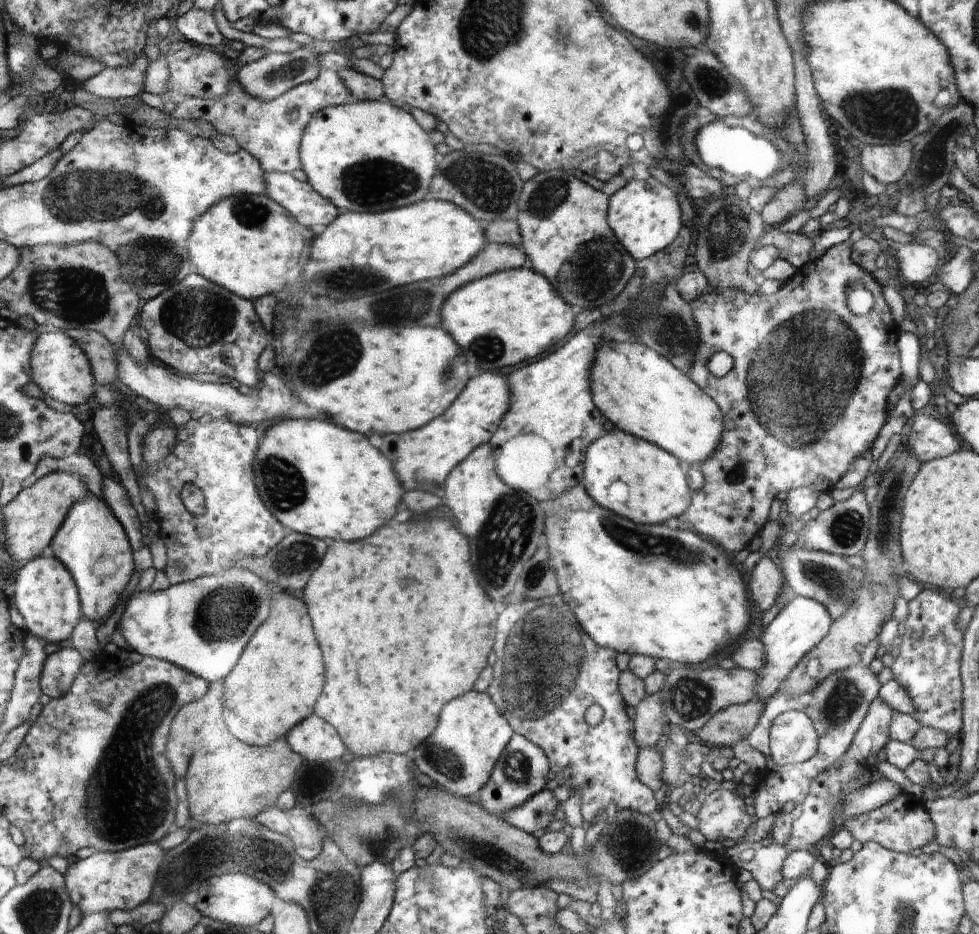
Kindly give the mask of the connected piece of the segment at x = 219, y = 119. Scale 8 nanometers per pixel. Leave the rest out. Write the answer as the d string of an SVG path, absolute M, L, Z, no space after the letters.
M322 68L318 79L291 88L278 99L271 101L250 96L234 80L231 81L230 92L222 98L184 99L172 110L178 119L209 122L218 133L232 135L242 149L259 161L265 173L291 173L300 168L300 136L312 117L323 108L338 106L351 100L339 73Z

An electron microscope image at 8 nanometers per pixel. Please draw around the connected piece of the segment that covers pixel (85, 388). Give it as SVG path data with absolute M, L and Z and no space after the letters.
M58 330L39 334L31 352L31 380L34 381L50 398L78 406L94 394L94 376L91 363L83 349L71 337L64 336Z

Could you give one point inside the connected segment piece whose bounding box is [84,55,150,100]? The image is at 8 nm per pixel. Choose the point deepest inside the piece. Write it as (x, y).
(111, 83)

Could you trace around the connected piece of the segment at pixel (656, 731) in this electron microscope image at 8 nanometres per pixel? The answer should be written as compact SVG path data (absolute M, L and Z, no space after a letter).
M659 693L645 695L635 708L635 737L640 748L654 748L667 730L668 720L661 699Z

